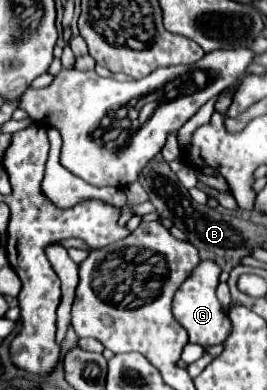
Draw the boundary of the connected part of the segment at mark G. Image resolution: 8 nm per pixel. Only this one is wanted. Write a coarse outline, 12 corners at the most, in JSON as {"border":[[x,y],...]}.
{"border":[[201,260],[173,298],[189,342],[223,344],[233,330],[215,296],[221,268]]}

